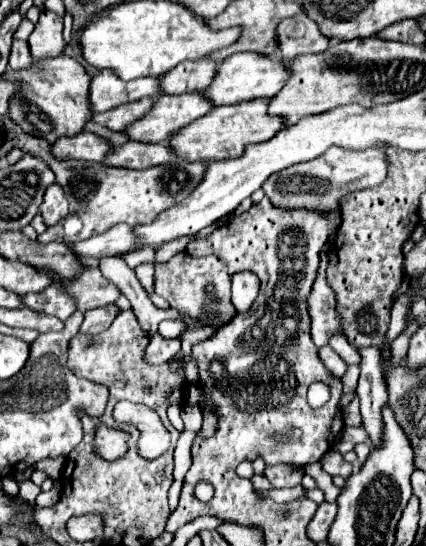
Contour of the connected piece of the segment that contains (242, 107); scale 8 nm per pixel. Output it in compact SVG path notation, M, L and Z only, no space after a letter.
M256 98L256 100L238 102L230 106L218 106L212 112L208 112L208 116L202 116L200 120L194 120L194 124L188 124L188 128L184 128L184 132L180 132L176 140L170 140L170 146L178 158L186 158L190 162L192 160L212 162L212 160L236 158L244 152L246 144L270 140L272 136L276 136L276 132L280 132L280 128L286 126L284 116L278 118L268 114L268 104L270 104L270 98L260 98L260 100Z

